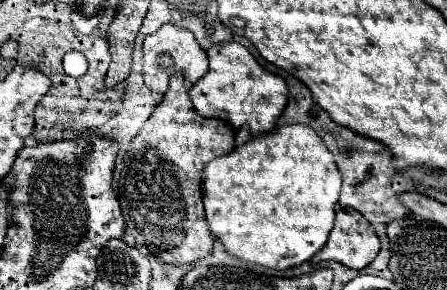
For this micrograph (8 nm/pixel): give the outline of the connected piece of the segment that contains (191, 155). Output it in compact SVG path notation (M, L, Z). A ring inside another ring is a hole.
M174 74L170 78L170 88L164 94L164 100L154 108L138 136L130 142L130 148L124 156L124 166L120 170L116 196L120 202L126 228L136 238L138 246L154 250L156 256L168 264L192 264L212 252L214 236L210 234L204 206L202 206L202 170L216 156L228 154L234 150L234 128L218 118L202 118L188 98L184 88L184 76Z

